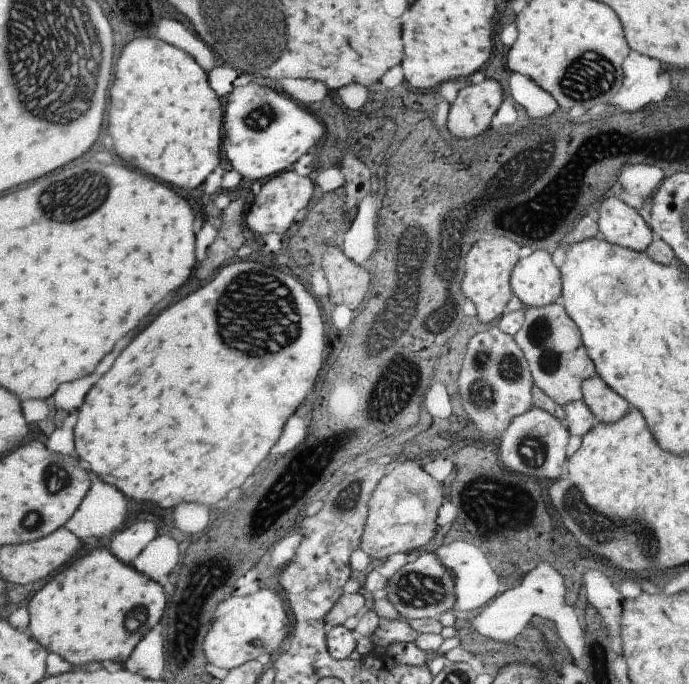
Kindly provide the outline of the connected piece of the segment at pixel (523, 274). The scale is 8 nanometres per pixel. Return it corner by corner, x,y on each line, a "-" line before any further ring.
536,250
513,269
512,288
527,308
552,305
560,302
564,293
562,272
549,252

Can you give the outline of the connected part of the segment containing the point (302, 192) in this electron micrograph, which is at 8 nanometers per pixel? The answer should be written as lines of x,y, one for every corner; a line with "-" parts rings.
282,171
275,178
262,183
261,190
249,209
249,228
255,240
255,236
269,234
271,232
285,234
301,210
305,210
311,204
311,198
315,197
315,184
309,180
309,175
301,176
295,171

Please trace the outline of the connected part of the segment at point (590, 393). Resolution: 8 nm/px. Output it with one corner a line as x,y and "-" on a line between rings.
599,374
584,382
584,400
600,422
620,422
631,410
627,398
611,386

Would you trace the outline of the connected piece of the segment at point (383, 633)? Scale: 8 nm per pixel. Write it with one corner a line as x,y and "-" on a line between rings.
380,620
377,634
373,634
374,652
385,652
397,642
415,643
421,635
413,630
407,620

